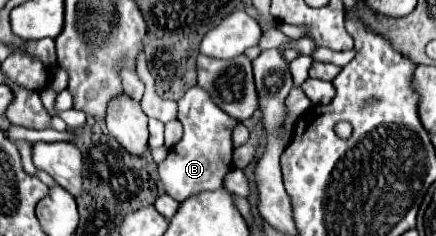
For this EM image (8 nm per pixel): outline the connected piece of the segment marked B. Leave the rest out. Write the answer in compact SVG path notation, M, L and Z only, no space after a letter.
M198 85L188 89L186 95L177 103L177 118L184 125L184 135L170 149L168 157L158 163L158 175L164 185L164 191L172 199L182 203L194 193L222 187L224 177L232 169L232 155L234 155L232 131L236 127L236 119L228 117L228 113L224 113L212 101L212 97L208 97L208 91L200 89Z

